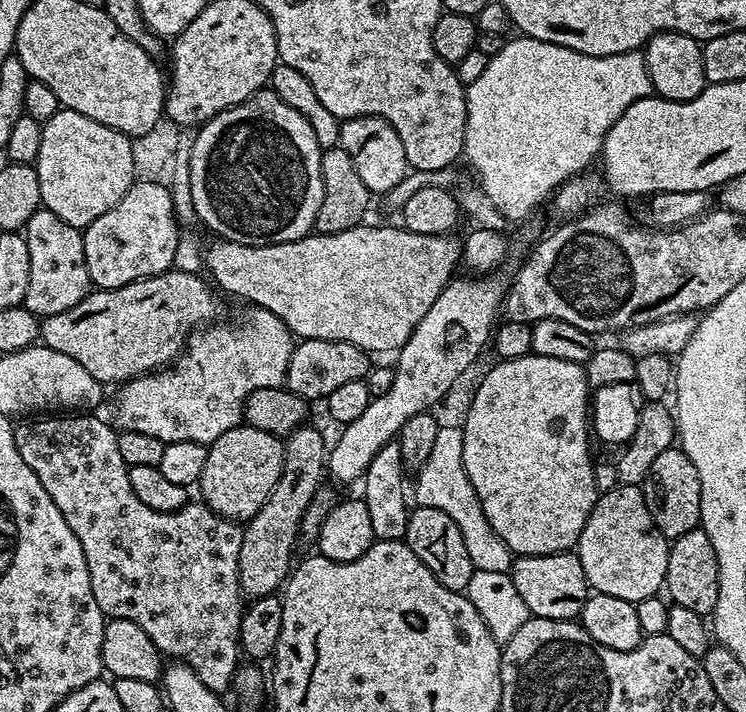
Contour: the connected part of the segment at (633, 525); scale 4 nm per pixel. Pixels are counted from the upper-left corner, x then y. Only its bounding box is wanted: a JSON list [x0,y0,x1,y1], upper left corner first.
[574,483,669,601]

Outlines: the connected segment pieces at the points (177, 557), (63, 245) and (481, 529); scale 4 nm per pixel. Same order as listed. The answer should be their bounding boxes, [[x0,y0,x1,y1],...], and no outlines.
[[14,414,244,694],[22,206,93,318],[415,427,514,574]]

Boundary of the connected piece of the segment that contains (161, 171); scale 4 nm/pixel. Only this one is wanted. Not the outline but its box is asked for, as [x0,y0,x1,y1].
[131,118,197,228]

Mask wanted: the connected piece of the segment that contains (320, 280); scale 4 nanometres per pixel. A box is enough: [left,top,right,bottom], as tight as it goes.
[202,222,462,354]

